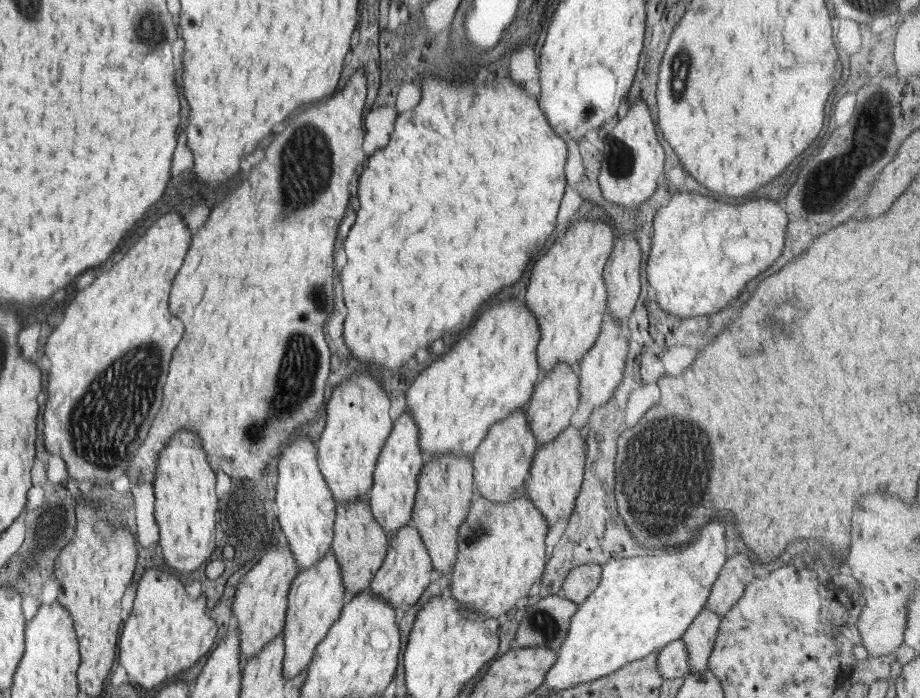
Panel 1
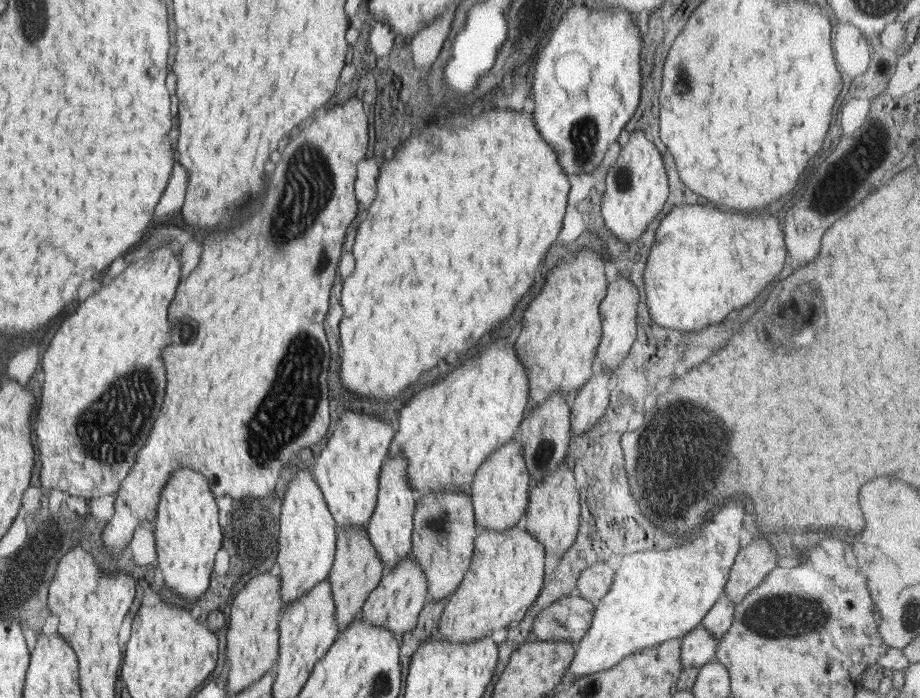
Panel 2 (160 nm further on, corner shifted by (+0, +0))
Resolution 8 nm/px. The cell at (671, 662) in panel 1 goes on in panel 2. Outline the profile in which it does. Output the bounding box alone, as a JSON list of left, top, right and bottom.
[681,625,719,666]

